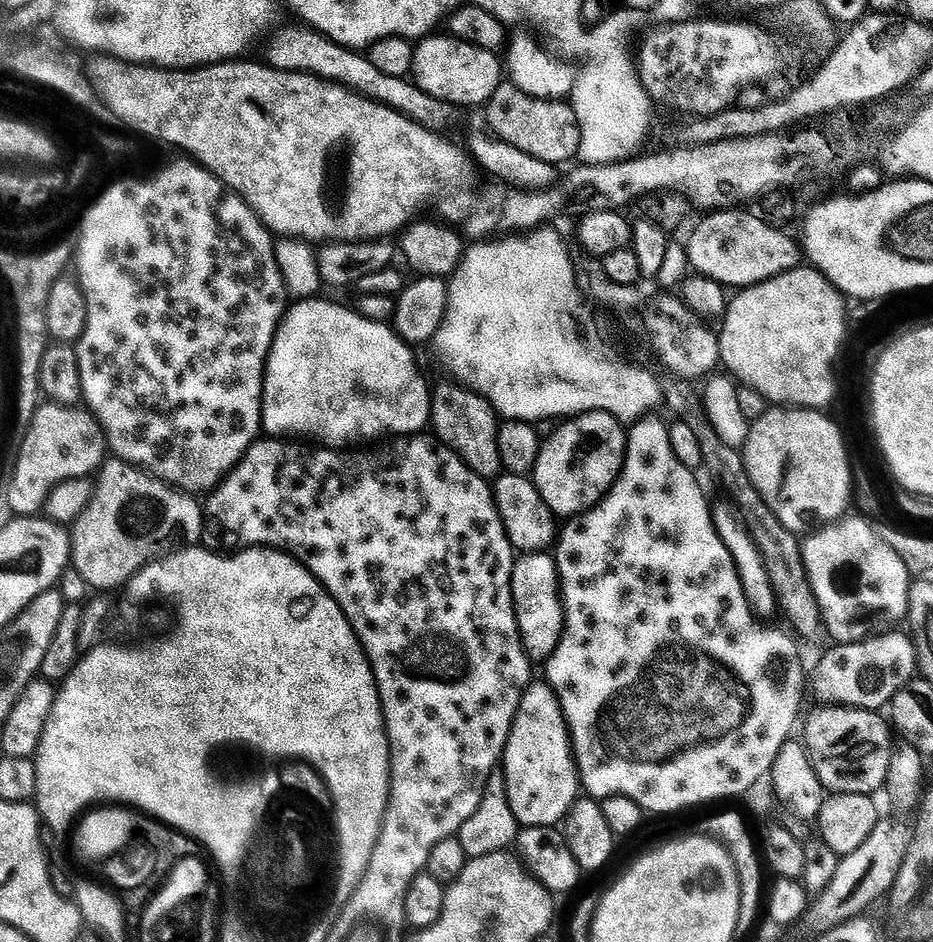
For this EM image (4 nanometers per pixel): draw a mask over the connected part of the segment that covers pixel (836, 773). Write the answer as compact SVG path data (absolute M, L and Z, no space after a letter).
M820 706L817 712L812 712L802 724L804 736L802 743L808 749L808 756L812 759L814 770L822 782L822 786L829 793L835 794L862 794L863 796L875 797L880 787L888 784L888 771L892 765L892 744L893 733L890 731L890 724L884 720L879 711L868 712L865 708L845 708L843 706Z

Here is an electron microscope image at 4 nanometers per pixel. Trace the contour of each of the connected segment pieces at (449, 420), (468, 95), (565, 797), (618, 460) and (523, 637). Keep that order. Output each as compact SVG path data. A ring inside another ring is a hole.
M460 382L452 383L454 384L440 384L437 388L435 385L432 392L431 431L435 439L458 454L458 458L462 458L464 465L474 470L474 474L489 482L495 481L504 467L498 454L498 413L491 402L479 392Z
M432 34L421 39L415 50L411 79L426 94L457 109L487 105L496 87L502 83L501 57L465 40L454 40L447 34Z
M533 682L524 691L508 744L504 748L502 771L514 818L525 828L559 825L578 799L580 774L572 750L568 719L556 691L547 682Z
M581 412L579 416L565 419L557 427L556 433L540 445L534 473L534 483L538 494L542 494L546 506L550 506L552 515L557 518L575 518L589 512L616 485L616 480L624 468L624 456L627 452L628 432L625 425L609 412Z
M529 552L517 559L512 571L512 597L516 607L516 621L520 627L520 641L528 652L529 660L547 662L564 633L564 601L560 595L560 571L556 568L555 559L548 552Z

